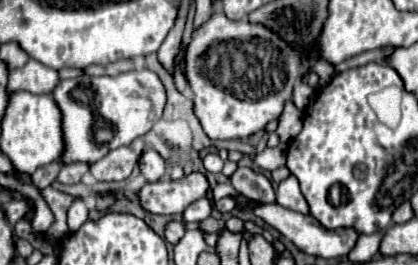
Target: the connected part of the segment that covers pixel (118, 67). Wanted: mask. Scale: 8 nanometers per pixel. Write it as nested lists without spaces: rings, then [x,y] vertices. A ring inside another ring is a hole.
[[[118,60],[114,64],[108,64],[106,70],[110,76],[116,76],[116,74],[122,74],[122,72],[130,72],[134,68],[134,62],[132,60]]]

